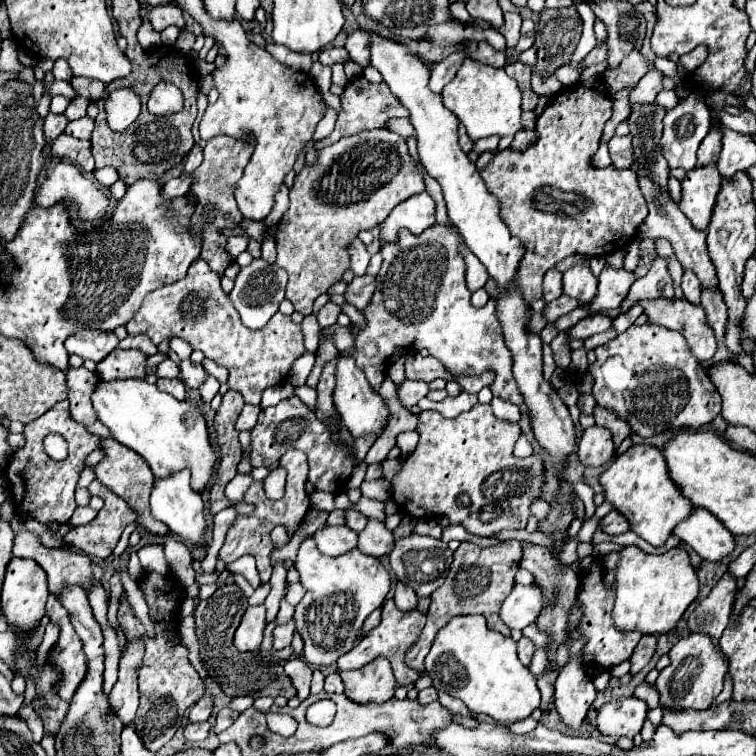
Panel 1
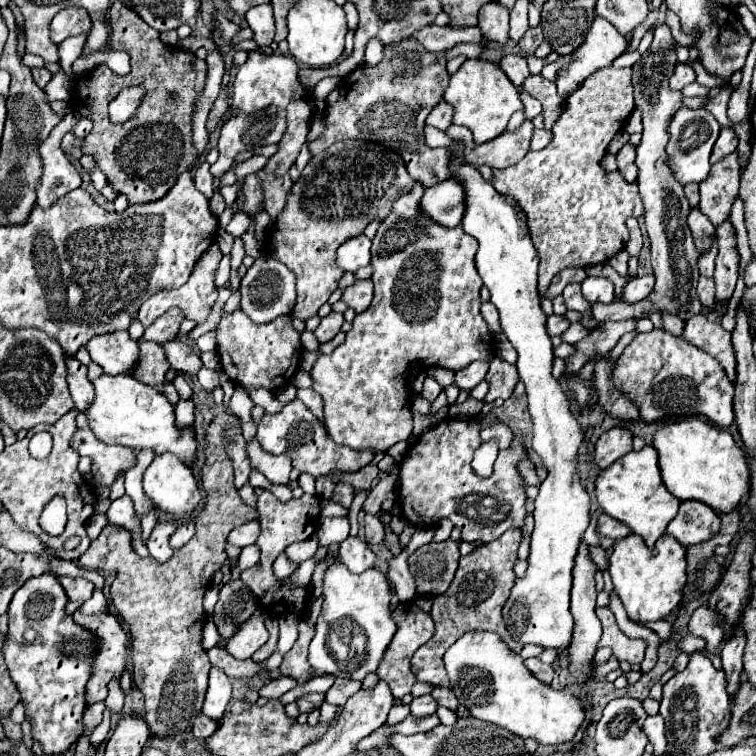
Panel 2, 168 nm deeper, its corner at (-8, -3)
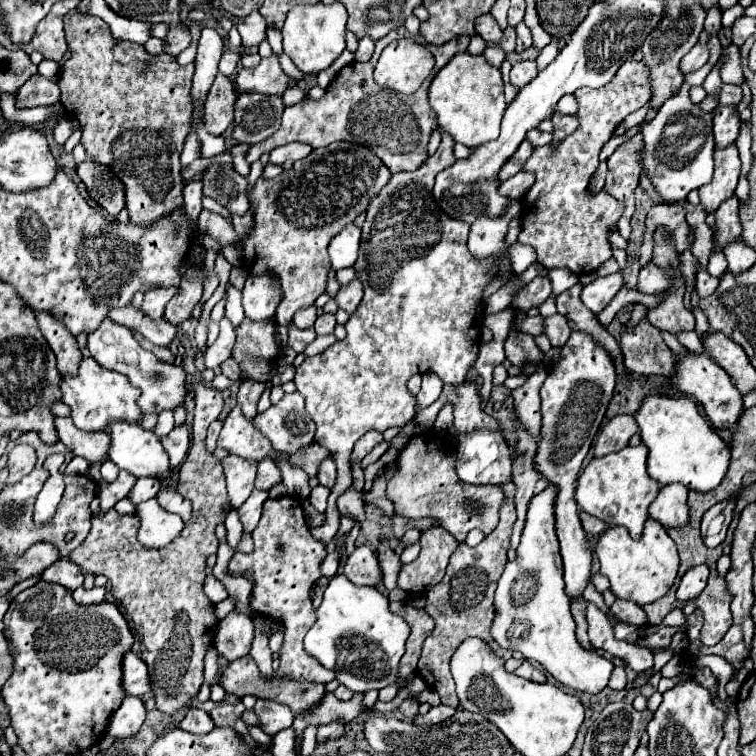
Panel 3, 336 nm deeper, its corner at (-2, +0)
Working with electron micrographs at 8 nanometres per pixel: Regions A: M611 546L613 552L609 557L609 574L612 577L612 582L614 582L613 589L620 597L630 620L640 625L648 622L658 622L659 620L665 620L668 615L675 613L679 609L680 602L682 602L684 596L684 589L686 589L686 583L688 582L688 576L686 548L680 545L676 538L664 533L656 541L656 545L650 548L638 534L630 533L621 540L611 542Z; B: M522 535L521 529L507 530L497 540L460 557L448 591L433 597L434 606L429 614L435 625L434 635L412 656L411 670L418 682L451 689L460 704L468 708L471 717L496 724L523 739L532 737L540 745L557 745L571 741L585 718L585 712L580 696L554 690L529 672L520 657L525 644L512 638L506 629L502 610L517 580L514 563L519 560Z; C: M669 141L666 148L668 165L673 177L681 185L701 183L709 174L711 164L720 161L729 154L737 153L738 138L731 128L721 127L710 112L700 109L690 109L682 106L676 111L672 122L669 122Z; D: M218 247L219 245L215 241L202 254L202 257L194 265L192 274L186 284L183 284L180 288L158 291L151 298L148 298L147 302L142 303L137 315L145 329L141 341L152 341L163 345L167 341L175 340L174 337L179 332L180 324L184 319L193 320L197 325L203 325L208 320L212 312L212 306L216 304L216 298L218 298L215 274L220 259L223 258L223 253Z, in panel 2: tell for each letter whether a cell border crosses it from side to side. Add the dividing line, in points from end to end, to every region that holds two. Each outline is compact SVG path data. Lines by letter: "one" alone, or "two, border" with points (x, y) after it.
A: one
B: two, border (519, 653), (509, 649), (493, 631), (468, 630), (442, 657), (451, 688)
C: two, border (721, 127), (708, 158), (711, 163)
D: two, border (185, 318), (177, 308), (172, 307), (158, 316), (145, 329)

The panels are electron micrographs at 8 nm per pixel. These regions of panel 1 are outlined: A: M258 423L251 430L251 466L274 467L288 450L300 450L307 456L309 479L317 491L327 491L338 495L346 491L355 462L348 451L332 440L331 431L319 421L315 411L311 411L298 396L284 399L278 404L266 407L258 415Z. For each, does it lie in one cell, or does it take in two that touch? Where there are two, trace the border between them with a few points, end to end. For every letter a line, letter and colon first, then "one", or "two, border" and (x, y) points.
A: one

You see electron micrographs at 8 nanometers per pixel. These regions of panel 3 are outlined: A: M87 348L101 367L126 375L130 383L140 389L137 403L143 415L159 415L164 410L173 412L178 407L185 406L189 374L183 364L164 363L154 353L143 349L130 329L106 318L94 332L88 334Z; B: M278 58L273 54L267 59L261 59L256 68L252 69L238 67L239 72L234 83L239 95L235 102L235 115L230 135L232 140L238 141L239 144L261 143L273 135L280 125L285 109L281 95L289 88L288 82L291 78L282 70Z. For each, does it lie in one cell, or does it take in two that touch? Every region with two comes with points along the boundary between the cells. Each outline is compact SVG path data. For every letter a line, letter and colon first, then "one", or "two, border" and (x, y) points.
A: one
B: two, border (239, 93), (262, 92), (280, 96)

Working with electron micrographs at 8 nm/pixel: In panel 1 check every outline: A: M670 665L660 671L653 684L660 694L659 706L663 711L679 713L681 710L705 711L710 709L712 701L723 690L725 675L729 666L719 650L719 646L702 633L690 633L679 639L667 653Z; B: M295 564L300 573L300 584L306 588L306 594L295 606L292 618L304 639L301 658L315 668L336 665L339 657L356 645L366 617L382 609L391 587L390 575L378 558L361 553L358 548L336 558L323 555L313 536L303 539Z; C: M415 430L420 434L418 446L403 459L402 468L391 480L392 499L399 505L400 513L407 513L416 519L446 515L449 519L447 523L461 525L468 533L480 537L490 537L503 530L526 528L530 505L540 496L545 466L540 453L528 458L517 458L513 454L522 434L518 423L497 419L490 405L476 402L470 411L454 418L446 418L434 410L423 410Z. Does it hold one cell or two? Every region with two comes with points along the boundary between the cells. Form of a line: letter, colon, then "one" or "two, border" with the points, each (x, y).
A: one
B: one
C: one

